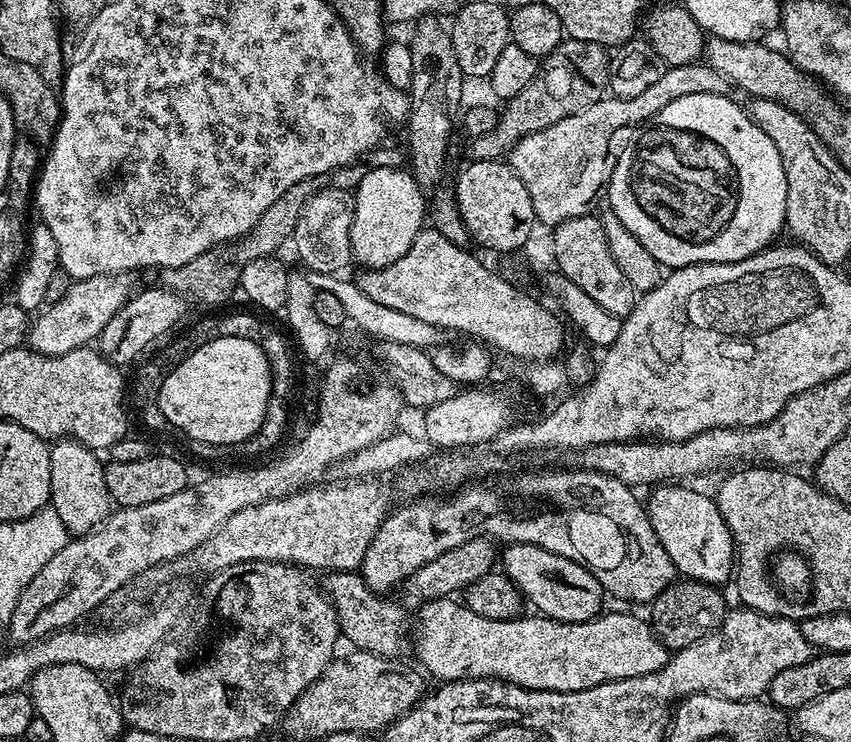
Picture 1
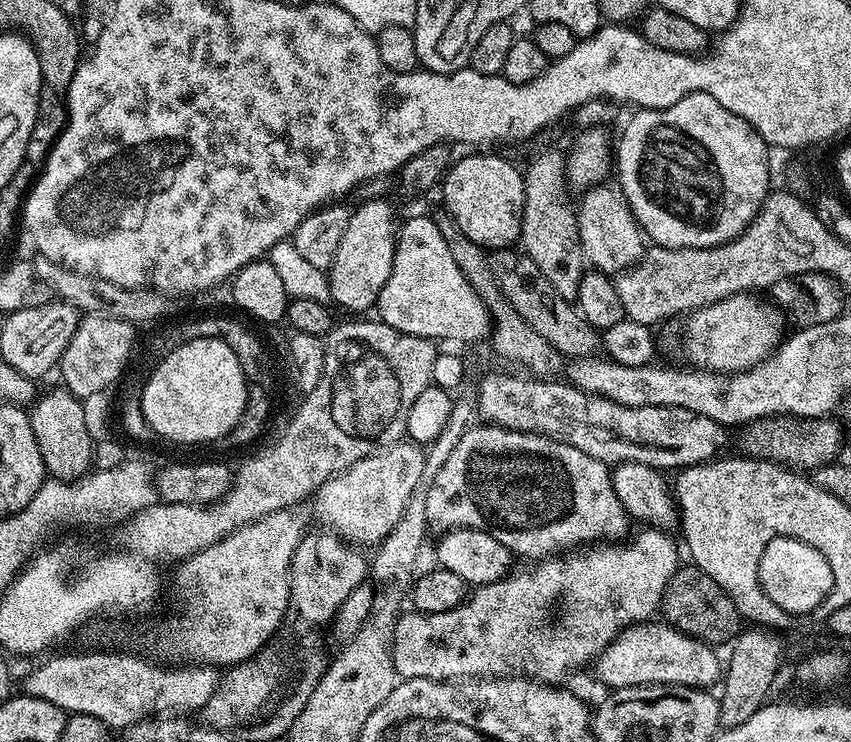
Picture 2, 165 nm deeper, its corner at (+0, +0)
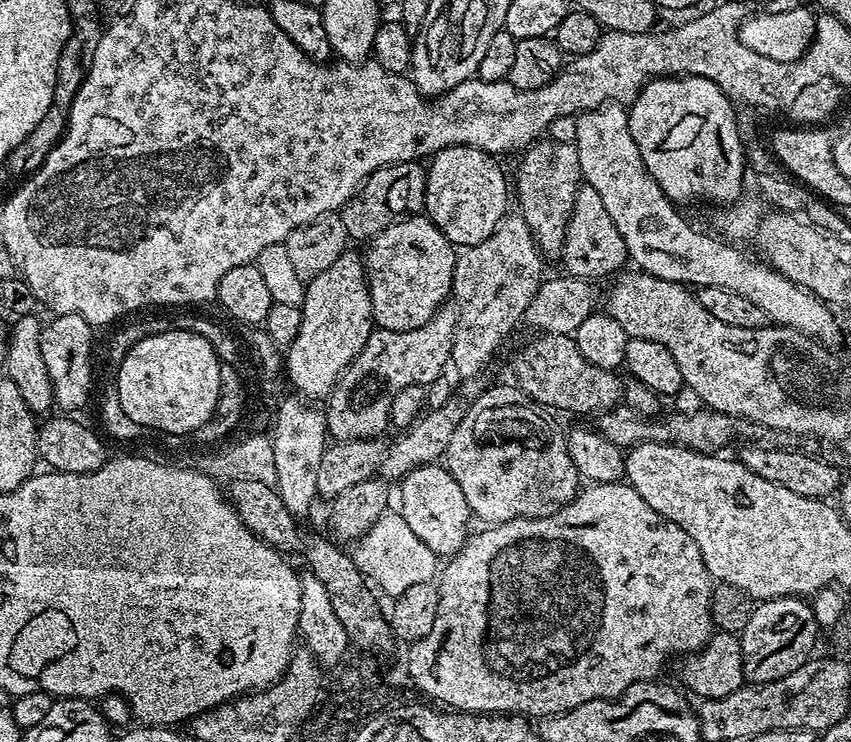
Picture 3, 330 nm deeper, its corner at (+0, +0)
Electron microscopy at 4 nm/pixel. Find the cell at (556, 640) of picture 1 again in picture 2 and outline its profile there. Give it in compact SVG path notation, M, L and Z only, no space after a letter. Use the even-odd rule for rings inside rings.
M645 622L632 624L629 628L619 632L606 646L606 650L594 661L596 676L605 684L605 689L636 688L639 684L677 684L678 686L690 686L691 688L711 689L715 680L722 676L722 660L716 657L717 649L711 644L704 644L692 636L679 632L667 622Z

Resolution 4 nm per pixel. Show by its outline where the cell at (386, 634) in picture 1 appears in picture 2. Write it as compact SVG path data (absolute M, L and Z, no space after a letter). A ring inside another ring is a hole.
M644 526L639 529L641 532L636 537L625 539L623 542L593 542L587 546L575 549L574 554L557 554L539 562L532 562L529 568L517 567L501 578L498 582L481 584L475 589L476 592L469 595L461 604L454 606L450 610L442 610L438 614L429 612L417 612L408 610L404 617L402 615L395 621L395 631L392 637L391 653L393 666L396 669L397 677L405 680L442 680L445 682L460 682L465 678L524 678L539 682L545 686L560 686L565 682L571 672L576 672L579 668L591 665L604 653L606 646L614 642L614 638L619 632L629 628L632 624L643 624L651 621L652 616L661 611L664 603L664 591L670 582L670 578L675 574L678 565L681 563L680 556L676 553L676 544L671 540L667 531Z

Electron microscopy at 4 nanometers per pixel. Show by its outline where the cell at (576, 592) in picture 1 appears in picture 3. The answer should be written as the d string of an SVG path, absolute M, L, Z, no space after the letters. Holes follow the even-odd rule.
M440 462L418 466L404 475L398 488L398 511L406 526L410 526L410 530L414 530L417 538L422 538L422 542L426 542L426 546L430 546L430 550L434 550L438 558L455 556L468 541L468 520L473 519L473 514L466 502L466 494L462 494L462 486L454 482L447 467Z

